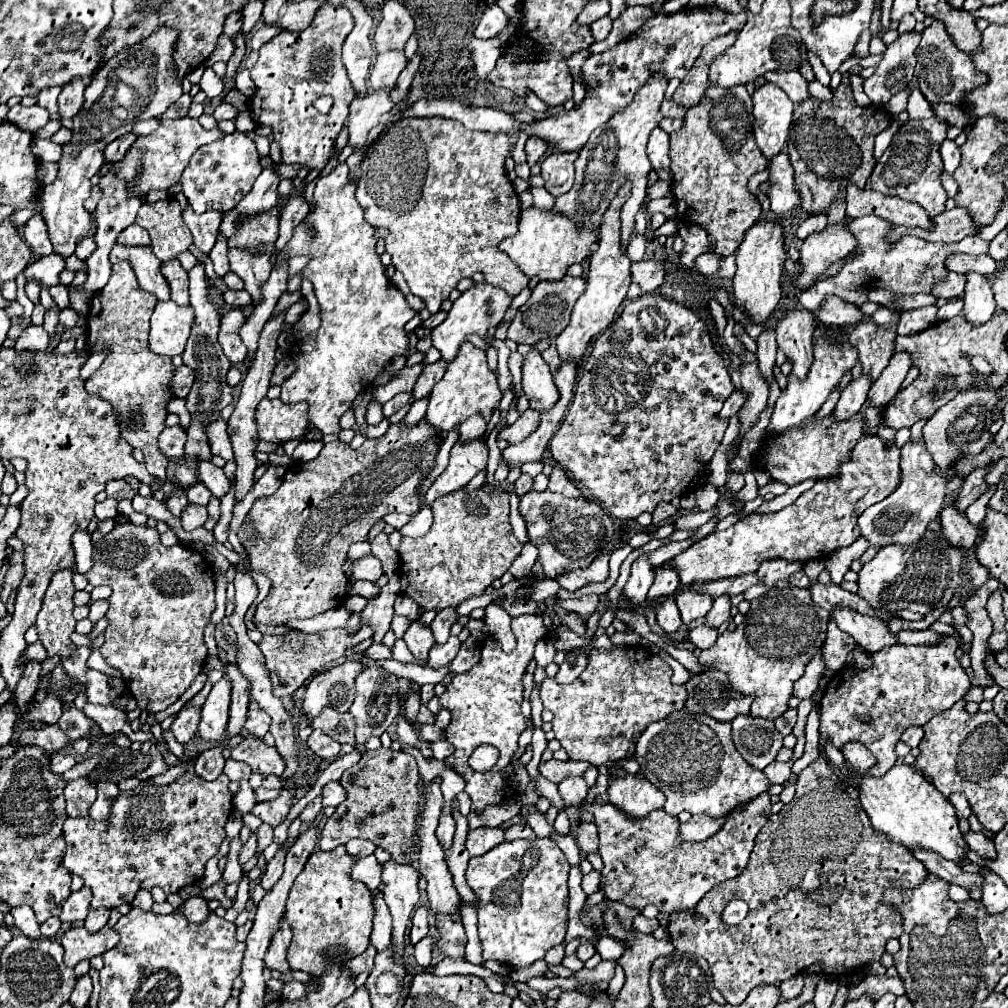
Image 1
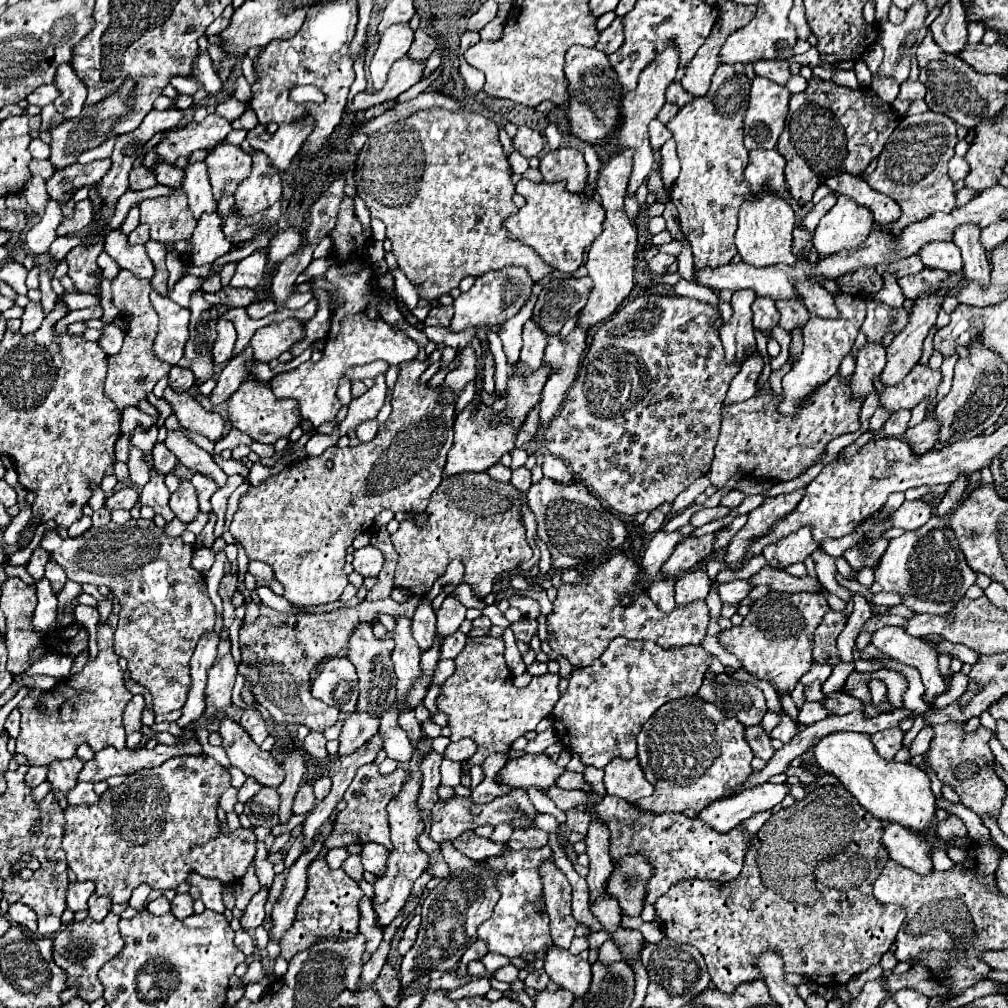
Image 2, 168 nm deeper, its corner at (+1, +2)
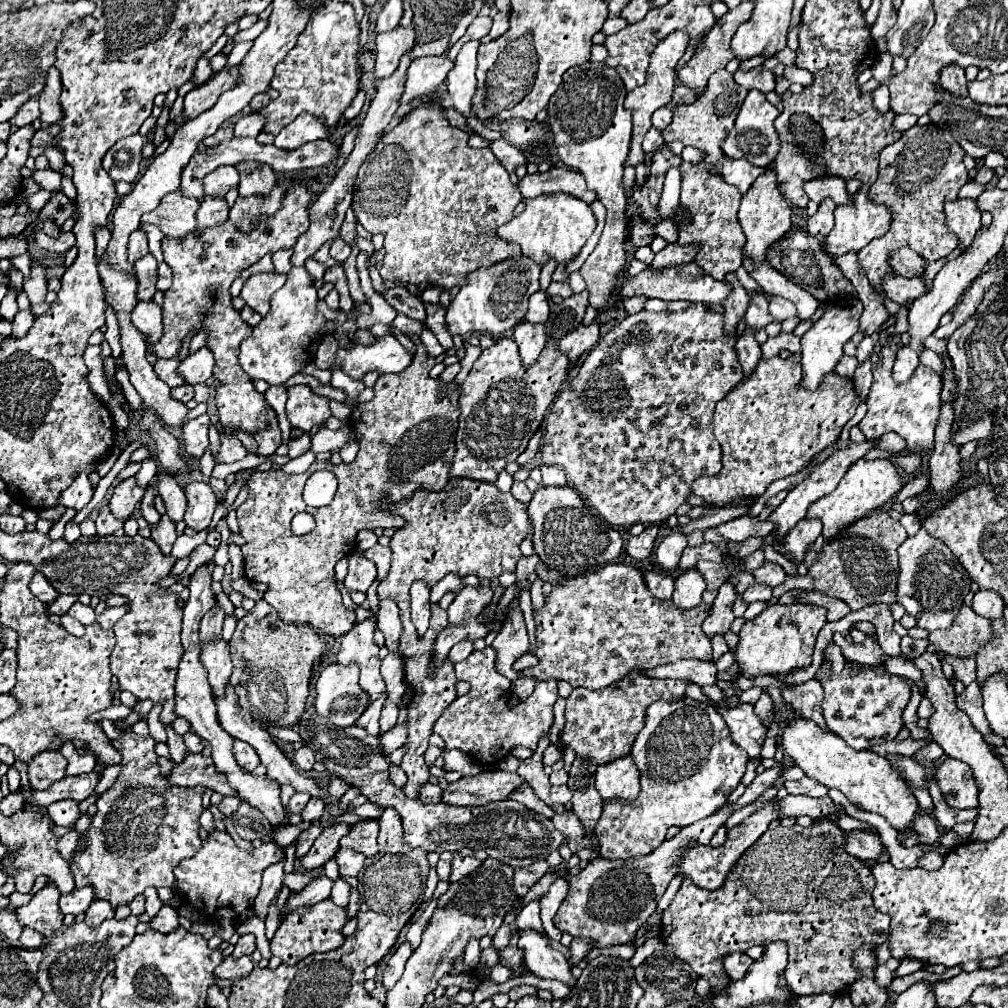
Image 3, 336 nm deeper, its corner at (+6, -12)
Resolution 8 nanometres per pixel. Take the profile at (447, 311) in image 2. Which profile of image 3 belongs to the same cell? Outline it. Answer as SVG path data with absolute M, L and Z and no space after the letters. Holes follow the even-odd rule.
M425 304L427 308L427 318L425 318L425 326L437 336L439 344L449 350L453 348L453 338L447 330L447 324L445 324L445 308L441 304Z

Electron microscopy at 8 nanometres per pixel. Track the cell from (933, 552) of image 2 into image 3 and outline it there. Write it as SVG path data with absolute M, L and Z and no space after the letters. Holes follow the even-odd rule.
M921 528L913 538L907 538L899 550L899 576L897 576L897 602L905 608L907 614L917 618L917 626L929 632L937 628L947 628L953 624L963 598L969 594L969 576L951 554L951 550L937 538L929 536ZM917 608L923 608L917 614Z

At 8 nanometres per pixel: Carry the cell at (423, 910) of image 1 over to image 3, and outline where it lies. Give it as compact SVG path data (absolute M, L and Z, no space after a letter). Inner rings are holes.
M405 940L405 942L395 950L395 954L389 958L389 962L387 962L387 966L385 966L385 972L383 972L383 986L385 986L387 990L393 988L395 982L401 978L403 966L405 966L407 958L411 956L411 952L413 952L413 948L411 948L411 944Z

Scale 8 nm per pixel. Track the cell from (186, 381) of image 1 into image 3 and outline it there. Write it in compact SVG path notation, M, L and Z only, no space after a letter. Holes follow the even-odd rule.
M183 384L183 386L177 386L171 390L171 396L183 404L187 404L191 398L193 398L193 386L189 384Z

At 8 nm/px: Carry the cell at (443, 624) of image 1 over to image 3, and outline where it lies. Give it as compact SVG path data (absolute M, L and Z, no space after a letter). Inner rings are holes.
M465 586L465 588L455 596L455 600L451 602L451 606L447 608L449 624L461 622L461 618L465 618L467 612L469 612L469 614L481 612L481 610L491 602L491 596L493 596L493 590L491 590L491 588L485 588L485 586L479 586L479 588Z

